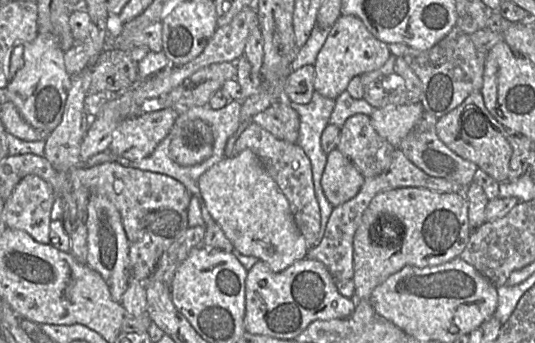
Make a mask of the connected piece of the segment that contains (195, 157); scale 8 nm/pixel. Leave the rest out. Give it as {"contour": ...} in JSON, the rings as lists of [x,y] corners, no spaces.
{"contour":[[[200,119],[188,122],[169,146],[170,158],[182,165],[196,165],[209,158],[214,137],[208,124]]]}

